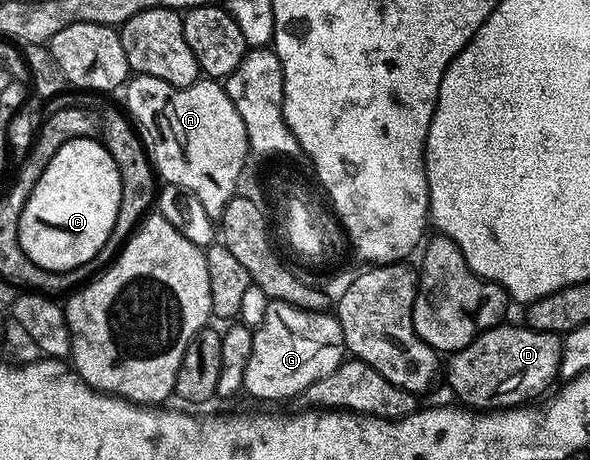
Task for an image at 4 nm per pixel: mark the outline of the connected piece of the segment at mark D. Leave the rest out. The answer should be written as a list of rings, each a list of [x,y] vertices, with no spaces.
[[[499,324],[490,330],[484,330],[475,336],[462,350],[455,350],[449,355],[450,363],[445,363],[444,378],[454,389],[459,403],[467,408],[497,410],[499,408],[518,408],[529,403],[537,394],[545,395],[554,377],[559,377],[562,369],[562,338],[552,332],[532,330],[525,324]]]

